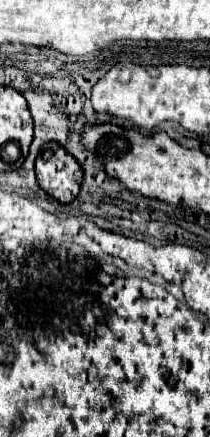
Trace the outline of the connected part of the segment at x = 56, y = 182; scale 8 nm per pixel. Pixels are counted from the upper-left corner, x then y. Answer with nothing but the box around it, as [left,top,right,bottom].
[36,142,82,204]

